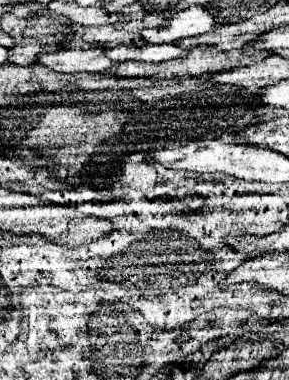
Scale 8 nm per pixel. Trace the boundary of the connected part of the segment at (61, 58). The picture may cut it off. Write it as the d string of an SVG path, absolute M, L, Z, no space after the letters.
M63 48L55 54L43 54L39 58L41 64L45 64L51 70L75 74L75 72L109 72L117 62L107 58L105 48Z

